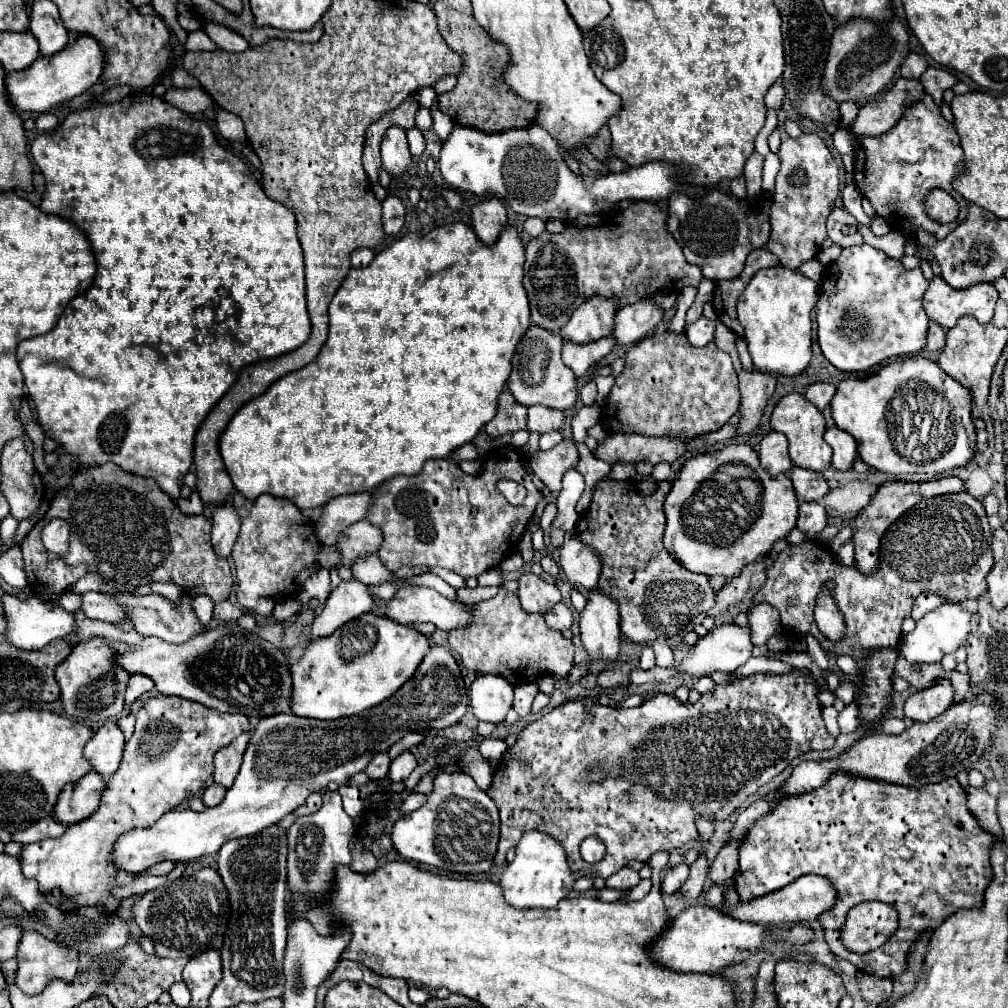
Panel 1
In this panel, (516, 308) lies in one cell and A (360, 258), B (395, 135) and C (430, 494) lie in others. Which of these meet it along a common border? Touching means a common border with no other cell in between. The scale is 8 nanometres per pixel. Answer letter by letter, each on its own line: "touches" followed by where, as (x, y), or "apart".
A: touches (366, 264)
B: apart
C: touches (409, 475)

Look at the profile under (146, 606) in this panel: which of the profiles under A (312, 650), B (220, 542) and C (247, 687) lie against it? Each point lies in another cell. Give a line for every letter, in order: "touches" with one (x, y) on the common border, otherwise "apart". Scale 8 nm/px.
A: apart
B: apart
C: touches (173, 643)

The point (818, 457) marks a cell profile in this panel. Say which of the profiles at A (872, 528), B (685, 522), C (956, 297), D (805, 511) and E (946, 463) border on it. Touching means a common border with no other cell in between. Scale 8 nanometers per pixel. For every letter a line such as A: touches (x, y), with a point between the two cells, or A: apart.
A: apart
B: touches (787, 442)
C: apart
D: apart
E: touches (829, 446)

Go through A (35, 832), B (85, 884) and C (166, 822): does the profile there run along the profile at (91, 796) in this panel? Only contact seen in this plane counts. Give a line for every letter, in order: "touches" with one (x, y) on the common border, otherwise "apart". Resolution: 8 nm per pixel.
A: touches (58, 822)
B: touches (94, 810)
C: apart

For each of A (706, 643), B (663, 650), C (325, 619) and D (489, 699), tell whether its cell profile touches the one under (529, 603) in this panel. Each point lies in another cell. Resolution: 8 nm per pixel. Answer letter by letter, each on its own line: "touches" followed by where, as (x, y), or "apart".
A: apart
B: apart
C: apart
D: apart

